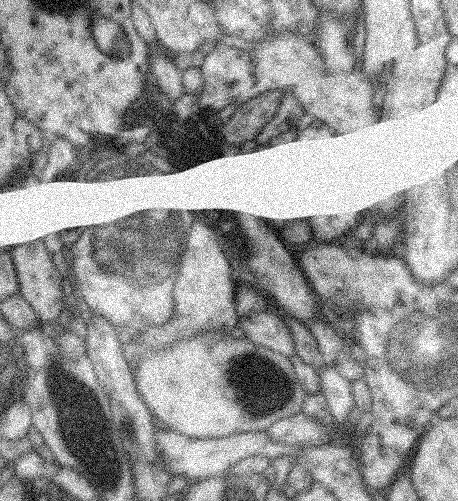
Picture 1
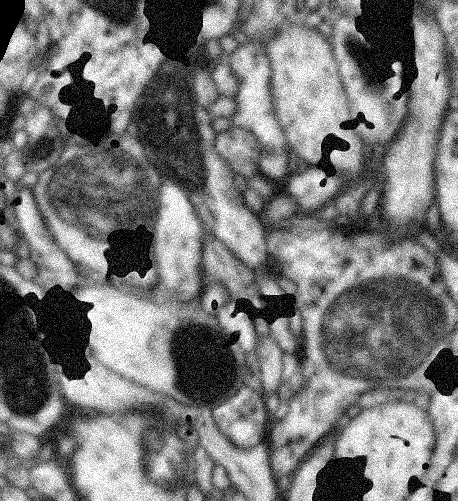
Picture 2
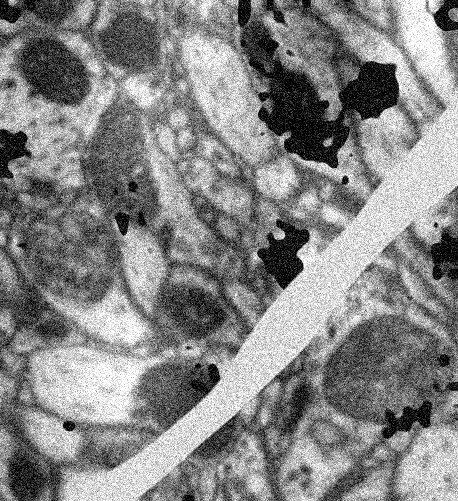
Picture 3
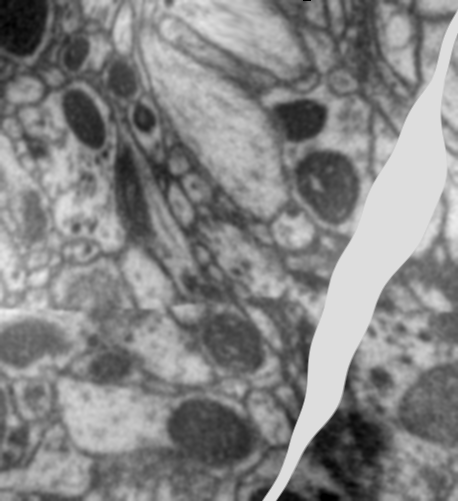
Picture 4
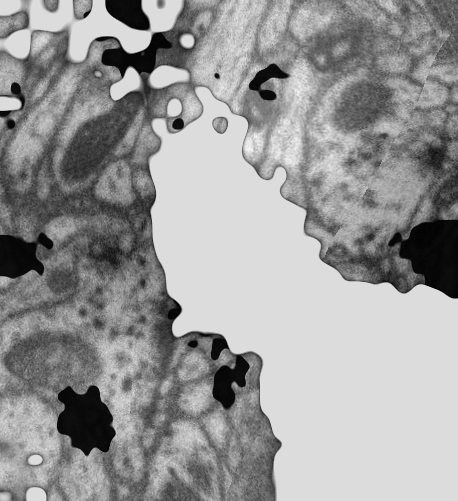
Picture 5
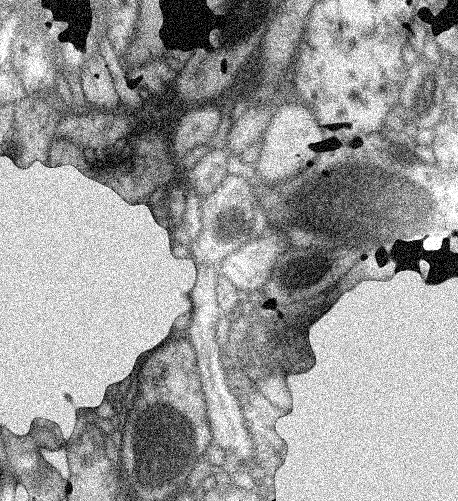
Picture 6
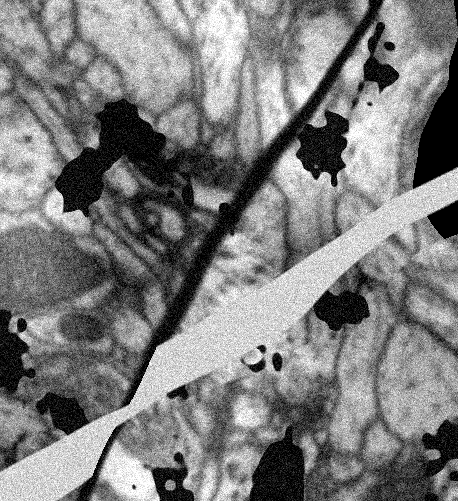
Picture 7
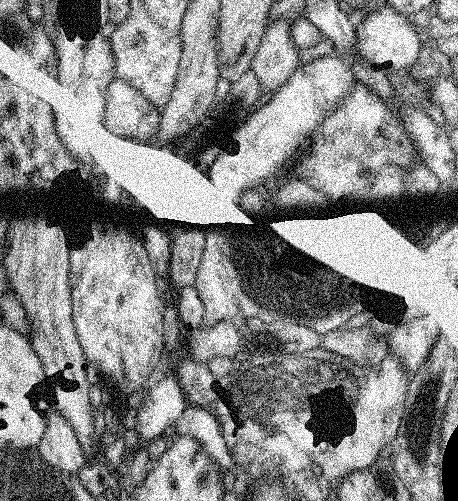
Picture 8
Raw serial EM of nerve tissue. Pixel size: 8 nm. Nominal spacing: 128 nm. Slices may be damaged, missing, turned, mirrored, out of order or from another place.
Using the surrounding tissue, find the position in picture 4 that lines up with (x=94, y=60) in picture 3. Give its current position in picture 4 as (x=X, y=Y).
(x=101, y=102)

